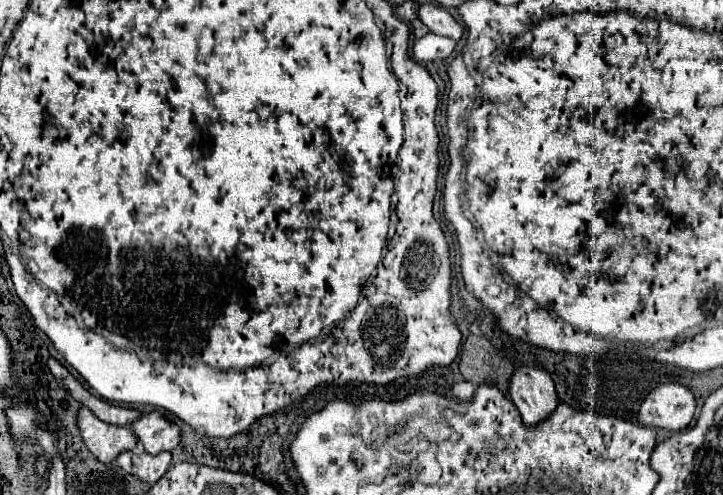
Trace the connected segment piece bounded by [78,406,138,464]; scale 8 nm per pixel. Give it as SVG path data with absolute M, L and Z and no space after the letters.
M86 406L78 410L78 428L88 450L104 464L112 462L120 452L132 450L138 442L130 428L106 424L98 420Z

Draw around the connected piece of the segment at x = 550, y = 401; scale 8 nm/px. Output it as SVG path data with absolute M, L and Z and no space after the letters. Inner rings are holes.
M526 366L518 368L510 380L510 400L528 428L544 422L560 402L550 374L540 368Z

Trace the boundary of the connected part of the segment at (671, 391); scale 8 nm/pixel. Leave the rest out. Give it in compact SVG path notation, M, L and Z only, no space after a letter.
M660 384L638 410L638 424L646 428L680 432L694 418L694 394L682 384Z

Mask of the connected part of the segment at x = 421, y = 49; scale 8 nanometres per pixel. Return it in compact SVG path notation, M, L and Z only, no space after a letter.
M428 32L420 40L416 40L416 44L412 48L412 54L414 54L416 60L424 60L424 62L442 60L442 58L446 58L454 50L454 46L456 46L454 40Z

